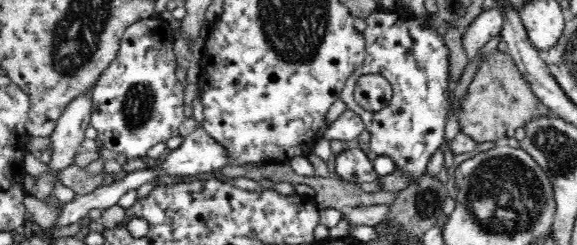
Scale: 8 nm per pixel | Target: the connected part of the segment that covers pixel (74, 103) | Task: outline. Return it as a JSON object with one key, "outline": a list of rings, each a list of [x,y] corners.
{"outline":[[[88,89],[74,97],[57,119],[54,131],[50,135],[50,170],[40,174],[40,181],[36,183],[33,191],[40,199],[49,201],[54,190],[52,182],[58,181],[56,173],[72,166],[72,159],[81,151],[80,144],[85,138],[84,131],[91,123],[92,102],[93,89]]]}

